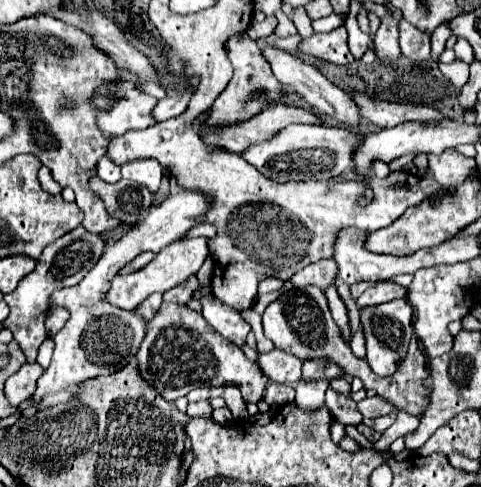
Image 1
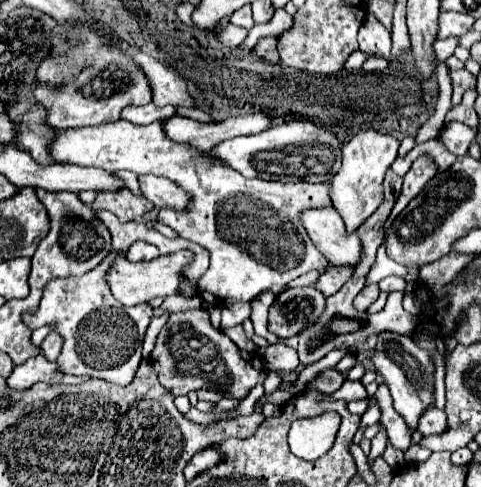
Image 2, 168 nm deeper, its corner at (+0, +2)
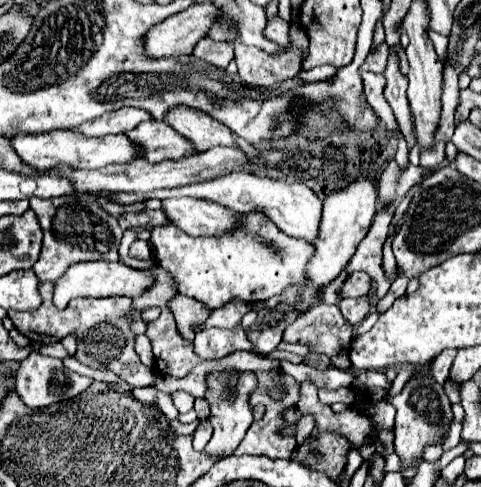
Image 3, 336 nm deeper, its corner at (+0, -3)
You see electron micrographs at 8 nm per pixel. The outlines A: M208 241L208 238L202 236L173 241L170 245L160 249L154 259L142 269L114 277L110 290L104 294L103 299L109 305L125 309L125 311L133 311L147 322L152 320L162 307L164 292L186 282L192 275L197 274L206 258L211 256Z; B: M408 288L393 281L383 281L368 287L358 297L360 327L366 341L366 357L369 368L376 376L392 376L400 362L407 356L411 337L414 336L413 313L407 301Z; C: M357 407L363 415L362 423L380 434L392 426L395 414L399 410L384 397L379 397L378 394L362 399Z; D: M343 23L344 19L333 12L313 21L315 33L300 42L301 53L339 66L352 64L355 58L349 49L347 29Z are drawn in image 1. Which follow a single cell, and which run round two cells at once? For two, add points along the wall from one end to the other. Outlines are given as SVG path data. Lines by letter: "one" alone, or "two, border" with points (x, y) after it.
A: two, border (162, 294), (157, 291), (152, 292), (132, 310)
B: two, border (406, 298), (396, 298), (387, 300), (384, 303), (362, 306), (360, 308)
C: two, border (394, 414), (389, 413), (363, 418)
D: two, border (343, 25), (332, 30), (315, 32)

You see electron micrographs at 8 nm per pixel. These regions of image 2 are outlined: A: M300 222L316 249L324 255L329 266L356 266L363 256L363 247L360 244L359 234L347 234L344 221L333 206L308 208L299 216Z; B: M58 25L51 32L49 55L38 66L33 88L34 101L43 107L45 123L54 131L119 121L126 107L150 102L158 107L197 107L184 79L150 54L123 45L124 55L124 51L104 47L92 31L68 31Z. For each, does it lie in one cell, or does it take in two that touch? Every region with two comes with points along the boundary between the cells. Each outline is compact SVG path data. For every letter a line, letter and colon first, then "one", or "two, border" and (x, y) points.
A: one
B: two, border (127, 55), (148, 79), (153, 101)

